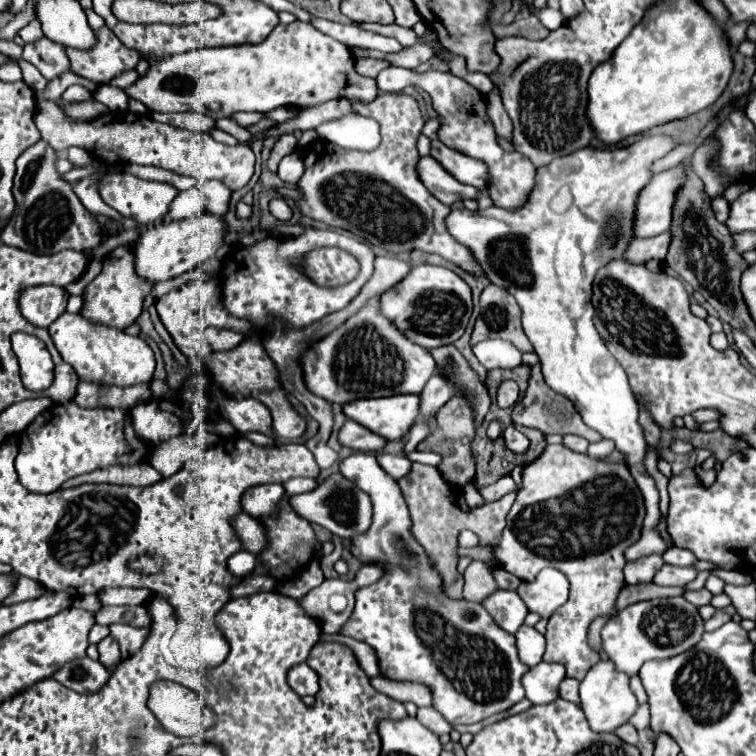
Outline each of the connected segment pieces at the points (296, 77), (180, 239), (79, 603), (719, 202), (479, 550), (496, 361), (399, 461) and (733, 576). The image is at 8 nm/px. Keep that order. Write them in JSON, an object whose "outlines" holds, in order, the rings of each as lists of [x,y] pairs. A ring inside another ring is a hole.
{"outlines":[[[[295,20],[293,24],[279,24],[263,44],[257,46],[231,46],[231,48],[199,48],[187,54],[173,54],[161,60],[153,60],[145,76],[133,86],[125,88],[125,94],[133,100],[143,102],[155,112],[201,112],[215,114],[215,118],[231,118],[235,112],[269,112],[279,106],[309,108],[333,98],[357,98],[373,100],[377,86],[373,78],[359,76],[349,48],[331,36],[325,36],[315,26]],[[219,104],[219,110],[213,106]]],[[[207,212],[195,218],[189,218],[189,220],[149,226],[141,234],[141,238],[135,242],[135,250],[133,250],[135,252],[135,272],[153,284],[175,278],[183,272],[189,272],[197,268],[197,264],[209,260],[219,250],[219,246],[223,244],[225,230],[227,230],[225,222]]],[[[81,596],[73,602],[75,608],[83,608],[83,610],[89,610],[89,612],[97,612],[101,608],[101,602],[97,600],[97,596]]],[[[719,196],[719,198],[711,200],[711,208],[715,212],[715,218],[725,224],[727,222],[727,216],[729,216],[729,202],[723,196]]],[[[477,546],[477,548],[461,548],[459,556],[471,556],[473,560],[481,560],[481,562],[497,562],[493,556],[493,548],[495,546]]],[[[485,340],[473,346],[475,356],[487,368],[515,368],[521,364],[521,352],[507,340]]],[[[381,452],[381,454],[377,454],[377,462],[379,462],[381,468],[383,468],[389,476],[393,476],[395,480],[407,476],[407,472],[411,470],[411,462],[409,462],[403,454],[393,456],[393,454]]],[[[719,569],[715,570],[713,574],[721,578],[725,583],[736,586],[746,585],[752,581],[752,577],[748,573],[738,570],[727,571]]]]}

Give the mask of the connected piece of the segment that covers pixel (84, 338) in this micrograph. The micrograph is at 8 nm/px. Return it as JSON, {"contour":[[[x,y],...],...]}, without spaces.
{"contour":[[[65,312],[49,326],[49,334],[67,364],[71,364],[79,378],[93,380],[103,386],[133,386],[151,382],[155,370],[155,358],[151,348],[139,336],[129,336],[123,330],[95,324],[81,314]]]}

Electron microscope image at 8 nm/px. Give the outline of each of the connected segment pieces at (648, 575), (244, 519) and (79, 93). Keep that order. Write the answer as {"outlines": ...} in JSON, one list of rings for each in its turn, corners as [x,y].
{"outlines":[[[[645,556],[639,558],[635,562],[625,564],[625,582],[627,584],[643,584],[643,582],[651,582],[655,572],[663,566],[663,558],[661,556]]],[[[241,514],[239,518],[235,518],[235,528],[239,532],[239,536],[243,538],[243,546],[249,552],[261,552],[267,546],[267,534],[265,528],[259,526],[259,520]]],[[[69,86],[63,92],[65,102],[85,102],[87,98],[89,98],[89,90],[85,90],[83,86]]]]}

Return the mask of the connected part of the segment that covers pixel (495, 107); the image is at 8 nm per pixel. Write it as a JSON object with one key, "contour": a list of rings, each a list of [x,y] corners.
{"contour":[[[493,86],[493,90],[489,92],[487,100],[489,100],[489,118],[491,118],[491,122],[495,124],[497,136],[501,136],[501,138],[505,138],[505,140],[511,140],[513,124],[511,124],[511,118],[507,116],[507,112],[505,112],[505,108],[503,108],[503,104],[501,104],[499,88]]]}

